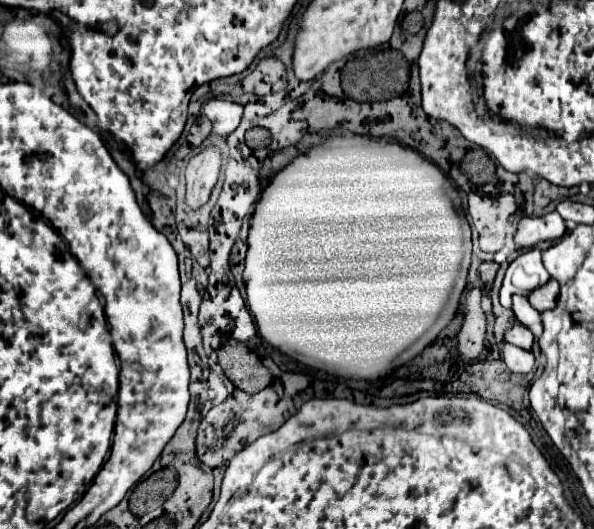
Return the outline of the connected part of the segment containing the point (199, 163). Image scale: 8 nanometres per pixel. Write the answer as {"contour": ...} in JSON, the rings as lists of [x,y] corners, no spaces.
{"contour":[[[215,145],[203,147],[201,153],[197,153],[185,169],[187,205],[201,207],[203,203],[207,203],[209,193],[211,193],[213,185],[217,183],[219,171],[221,171],[221,151],[219,151],[219,147],[215,147]]]}

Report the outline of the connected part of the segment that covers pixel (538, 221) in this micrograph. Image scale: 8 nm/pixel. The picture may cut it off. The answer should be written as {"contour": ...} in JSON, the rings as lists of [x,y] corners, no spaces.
{"contour":[[[553,211],[543,217],[523,217],[515,235],[515,243],[521,249],[531,249],[541,241],[557,241],[565,235],[567,227],[563,217]]]}

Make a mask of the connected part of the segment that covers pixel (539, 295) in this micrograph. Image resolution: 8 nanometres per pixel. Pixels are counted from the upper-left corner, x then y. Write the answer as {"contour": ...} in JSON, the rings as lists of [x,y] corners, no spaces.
{"contour":[[[549,279],[543,287],[531,291],[529,295],[529,303],[537,309],[537,311],[547,311],[553,309],[557,305],[557,295],[559,295],[559,283],[555,279]]]}

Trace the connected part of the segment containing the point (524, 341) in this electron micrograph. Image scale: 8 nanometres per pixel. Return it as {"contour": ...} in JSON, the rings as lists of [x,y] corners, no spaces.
{"contour":[[[515,323],[515,327],[511,327],[505,333],[505,339],[513,345],[519,345],[521,349],[531,349],[533,347],[533,333],[527,327],[519,325],[519,323]]]}

